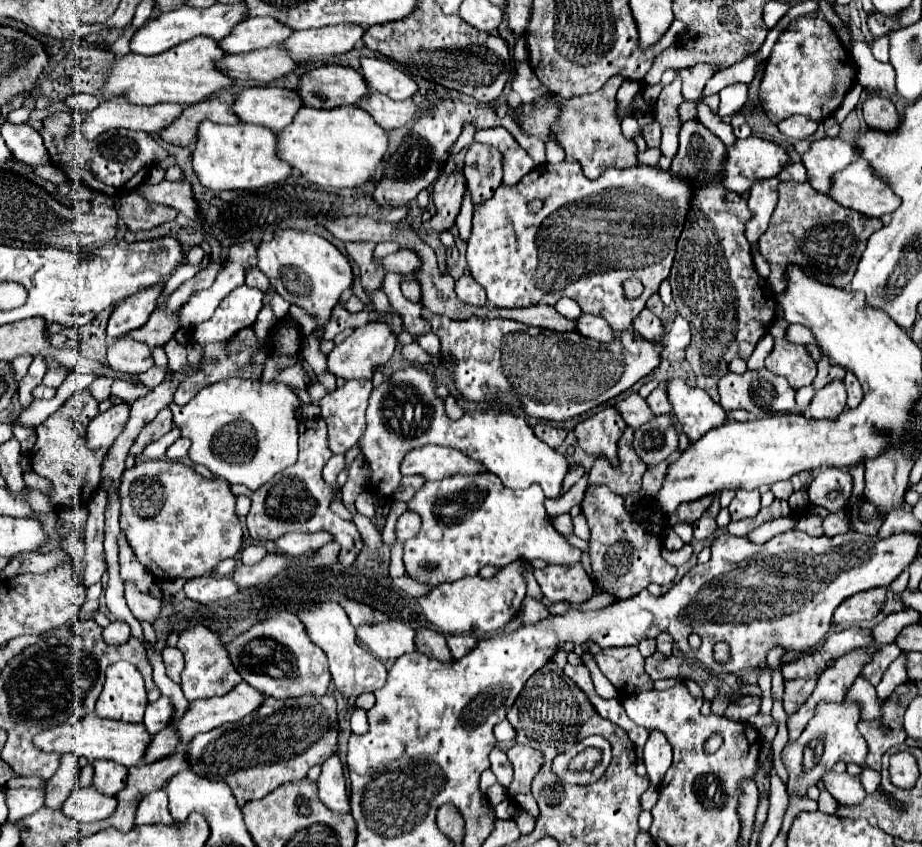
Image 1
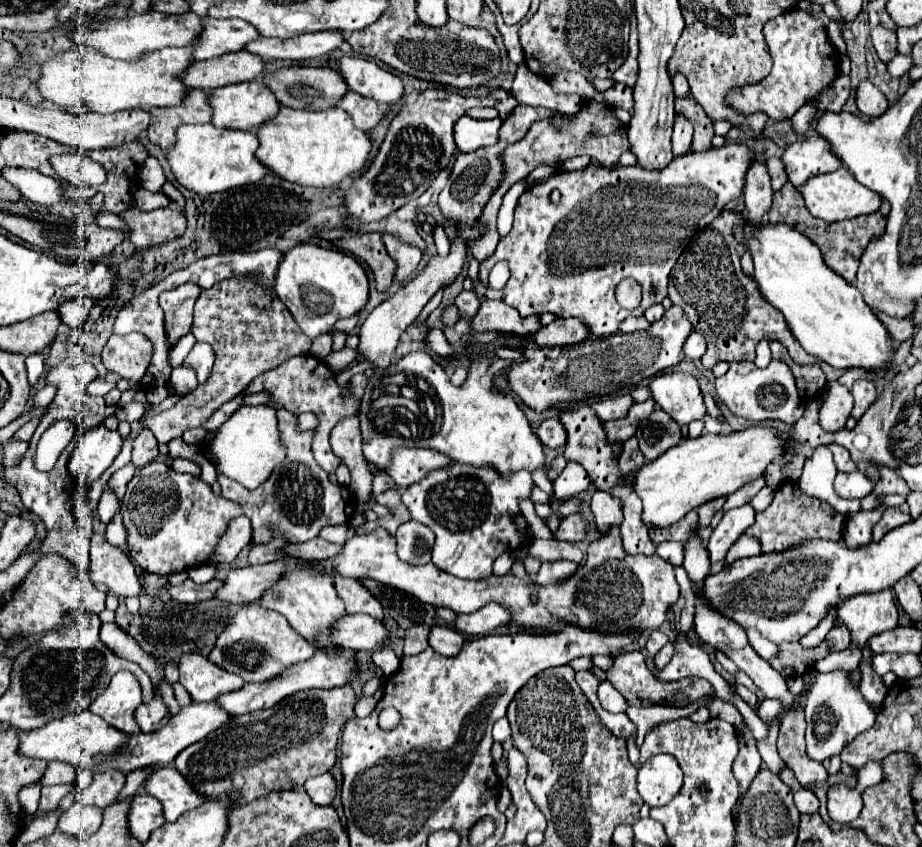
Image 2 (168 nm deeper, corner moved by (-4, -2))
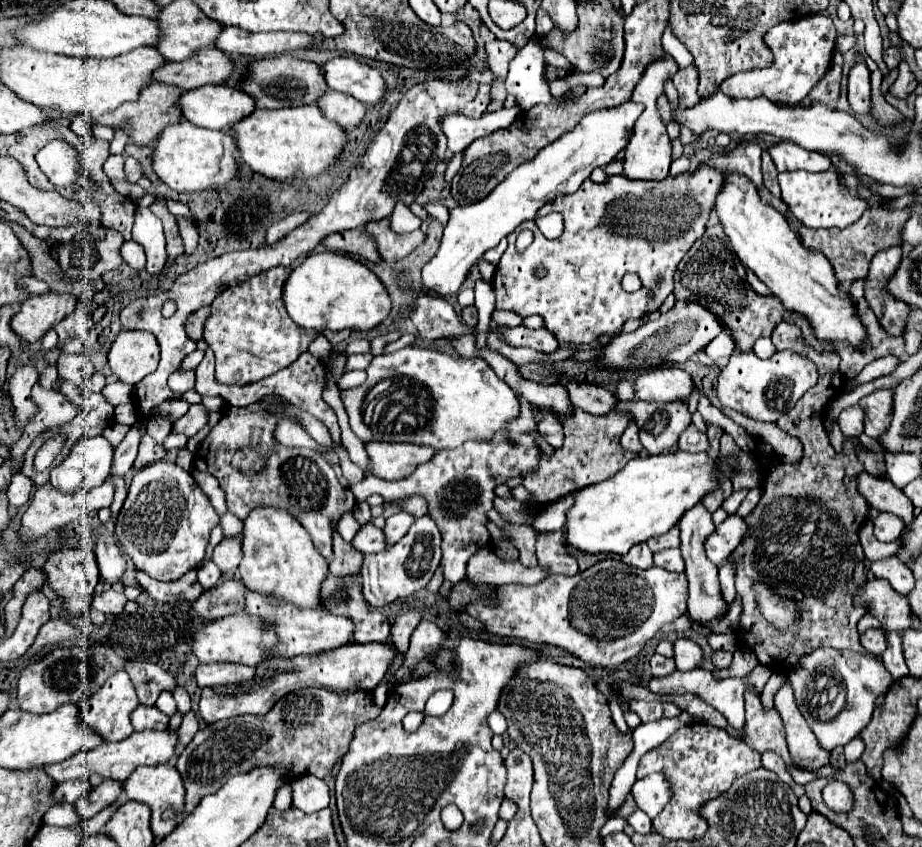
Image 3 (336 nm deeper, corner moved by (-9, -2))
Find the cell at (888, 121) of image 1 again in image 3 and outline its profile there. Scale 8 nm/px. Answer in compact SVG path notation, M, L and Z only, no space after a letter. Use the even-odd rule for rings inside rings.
M855 63L849 73L849 105L853 113L869 113L871 103L871 77L865 63Z

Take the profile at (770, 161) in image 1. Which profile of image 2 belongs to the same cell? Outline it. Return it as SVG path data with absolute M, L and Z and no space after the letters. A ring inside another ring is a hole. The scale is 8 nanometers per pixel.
M728 143L728 145L722 145L718 149L708 149L704 153L688 153L688 155L682 155L682 157L676 157L672 159L672 163L662 169L662 171L646 171L642 167L602 167L598 163L590 163L590 167L582 169L582 171L570 171L570 173L558 173L554 177L550 177L546 183L542 185L536 185L532 191L526 191L520 201L518 201L518 207L514 211L514 227L512 231L500 239L498 247L496 247L496 253L486 259L484 263L480 263L480 281L482 283L488 283L488 273L490 269L494 267L494 263L498 261L508 261L510 263L510 279L508 283L504 285L504 289L500 291L486 291L486 299L498 299L498 301L504 301L506 305L514 307L522 317L528 317L528 315L538 315L538 313L554 313L556 317L576 317L576 319L582 319L586 323L586 327L590 329L590 335L592 337L608 337L608 335L616 335L618 333L618 325L622 319L626 319L628 315L644 315L644 311L650 307L650 305L656 305L656 303L662 303L662 299L666 297L666 285L668 285L668 273L672 271L676 259L680 257L680 253L686 249L688 241L692 239L692 235L706 227L710 221L714 221L714 217L718 217L722 213L722 207L726 203L730 203L732 199L740 197L742 195L742 187L744 187L744 177L746 177L746 171L752 163L754 155L750 153L750 149L746 145L736 145L736 143ZM558 189L560 191L560 201L558 203L550 203L550 193ZM656 193L658 193L658 199L656 199ZM652 199L656 199L652 203ZM654 205L656 205L656 213L654 213ZM650 207L652 207L652 213L650 213ZM626 277L632 277L636 279L640 285L642 285L642 305L634 311L626 311L622 309L618 303L616 303L616 297L614 297L614 289L616 285L626 279ZM656 285L658 293L652 295L650 293L650 287Z

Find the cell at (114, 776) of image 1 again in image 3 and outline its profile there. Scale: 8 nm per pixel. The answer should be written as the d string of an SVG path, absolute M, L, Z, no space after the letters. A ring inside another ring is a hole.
M105 779L99 787L89 791L87 795L81 795L75 801L75 811L81 819L91 819L95 813L99 813L101 809L115 803L117 797L121 795L121 791L123 791L123 785L119 781Z

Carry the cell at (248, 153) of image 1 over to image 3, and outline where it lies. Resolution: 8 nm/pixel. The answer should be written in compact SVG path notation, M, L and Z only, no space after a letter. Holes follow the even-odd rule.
M191 121L167 125L155 143L153 169L155 173L179 193L213 191L233 179L241 177L239 161L235 159L237 141L227 131L211 131L197 127Z

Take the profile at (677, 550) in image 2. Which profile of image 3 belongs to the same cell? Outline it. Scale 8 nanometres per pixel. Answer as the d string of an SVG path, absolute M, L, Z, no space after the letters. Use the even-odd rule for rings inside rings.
M663 549L663 551L655 553L653 561L657 567L663 567L667 571L669 569L671 571L683 571L683 557L681 557L679 549Z

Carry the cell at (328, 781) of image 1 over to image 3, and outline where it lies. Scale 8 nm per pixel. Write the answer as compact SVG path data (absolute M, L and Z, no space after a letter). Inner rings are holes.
M301 777L291 783L293 789L293 807L299 807L305 813L315 813L329 805L329 787L319 777Z

